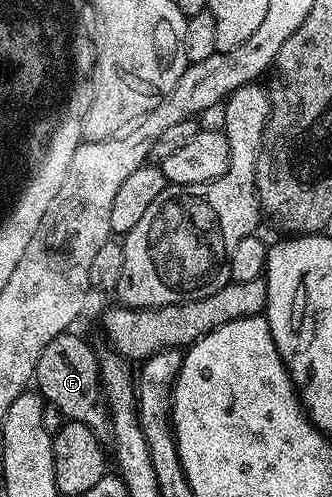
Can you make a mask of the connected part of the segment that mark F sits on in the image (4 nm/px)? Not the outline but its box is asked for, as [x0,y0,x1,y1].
[35,330,109,438]

